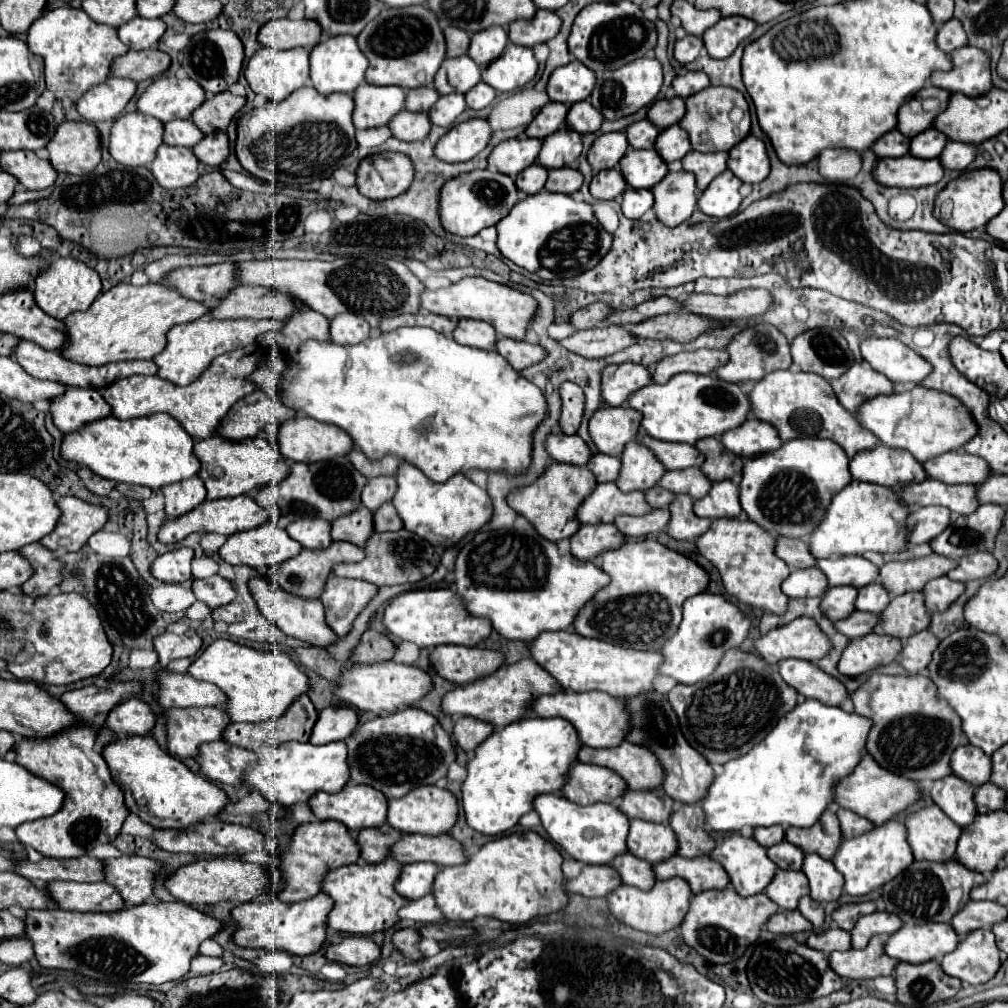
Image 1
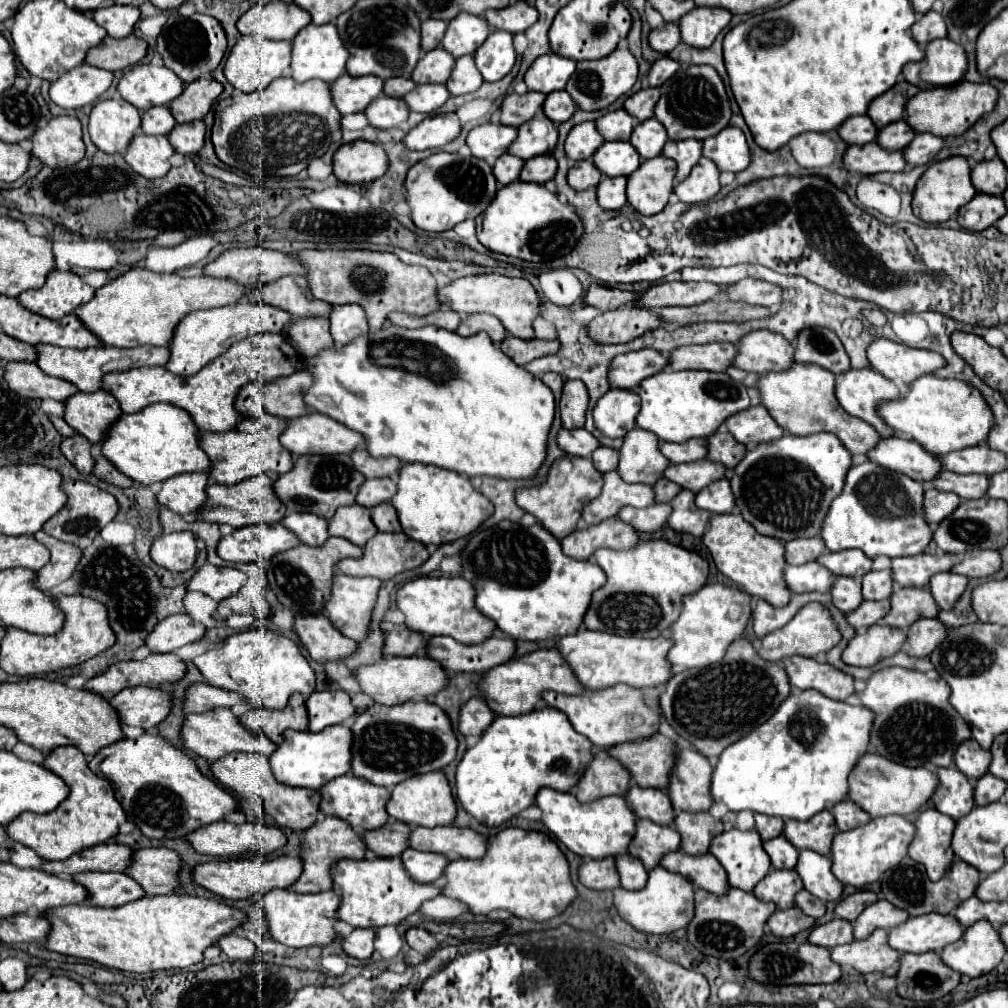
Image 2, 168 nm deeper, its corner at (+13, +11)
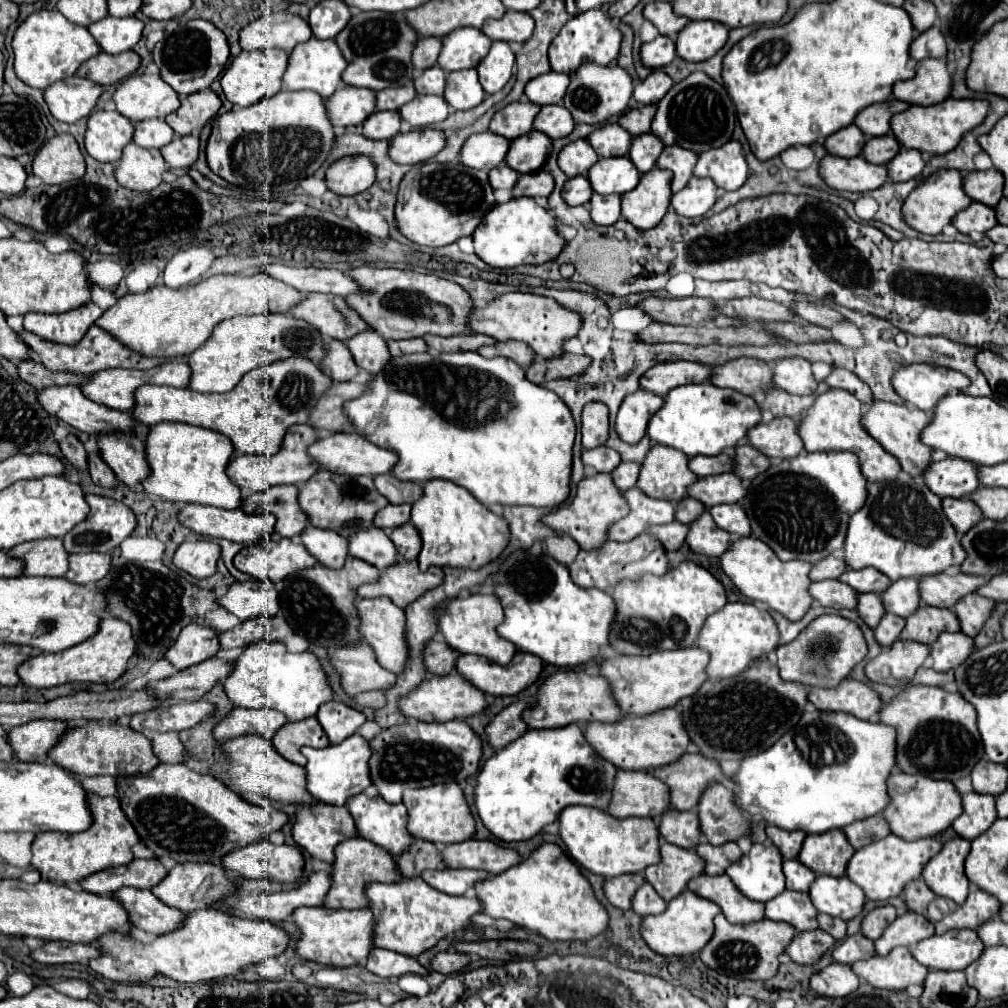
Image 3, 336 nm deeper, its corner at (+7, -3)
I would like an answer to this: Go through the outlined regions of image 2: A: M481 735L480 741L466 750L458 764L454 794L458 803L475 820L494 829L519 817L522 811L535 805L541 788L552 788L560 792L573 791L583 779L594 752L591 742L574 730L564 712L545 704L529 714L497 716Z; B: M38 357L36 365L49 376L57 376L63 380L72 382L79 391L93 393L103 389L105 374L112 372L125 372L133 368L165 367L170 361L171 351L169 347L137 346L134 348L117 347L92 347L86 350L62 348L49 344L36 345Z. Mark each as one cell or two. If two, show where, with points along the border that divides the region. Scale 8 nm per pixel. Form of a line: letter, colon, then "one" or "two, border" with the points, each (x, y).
A: one
B: one

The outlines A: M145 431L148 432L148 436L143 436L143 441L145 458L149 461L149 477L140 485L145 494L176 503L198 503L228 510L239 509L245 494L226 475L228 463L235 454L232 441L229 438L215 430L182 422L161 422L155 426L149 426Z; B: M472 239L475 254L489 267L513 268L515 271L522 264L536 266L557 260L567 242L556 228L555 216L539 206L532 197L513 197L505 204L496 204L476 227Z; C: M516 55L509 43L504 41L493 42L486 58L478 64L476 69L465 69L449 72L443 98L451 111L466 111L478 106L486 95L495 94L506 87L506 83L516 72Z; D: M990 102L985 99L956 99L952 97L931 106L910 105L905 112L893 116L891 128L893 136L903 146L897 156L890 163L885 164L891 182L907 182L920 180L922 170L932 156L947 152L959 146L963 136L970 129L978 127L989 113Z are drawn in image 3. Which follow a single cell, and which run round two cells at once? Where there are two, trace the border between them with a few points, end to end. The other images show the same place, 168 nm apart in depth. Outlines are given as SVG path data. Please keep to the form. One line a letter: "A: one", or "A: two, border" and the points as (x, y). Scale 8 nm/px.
A: one
B: one
C: two, border (476, 69), (478, 81), (487, 94)
D: two, border (903, 147), (918, 149), (928, 159)

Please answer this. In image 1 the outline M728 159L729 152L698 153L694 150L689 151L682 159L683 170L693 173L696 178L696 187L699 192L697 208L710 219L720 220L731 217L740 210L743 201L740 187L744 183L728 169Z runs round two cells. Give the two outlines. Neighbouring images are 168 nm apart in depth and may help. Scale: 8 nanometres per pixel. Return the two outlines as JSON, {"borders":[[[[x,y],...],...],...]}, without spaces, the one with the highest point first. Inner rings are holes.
{"borders":[[[[689,151],[682,159],[683,170],[693,173],[696,187],[701,193],[715,177],[727,170],[729,152],[698,153]]],[[[727,168],[721,176],[715,177],[709,186],[699,193],[697,208],[710,219],[725,219],[740,210],[743,201],[740,187],[744,183]]]]}

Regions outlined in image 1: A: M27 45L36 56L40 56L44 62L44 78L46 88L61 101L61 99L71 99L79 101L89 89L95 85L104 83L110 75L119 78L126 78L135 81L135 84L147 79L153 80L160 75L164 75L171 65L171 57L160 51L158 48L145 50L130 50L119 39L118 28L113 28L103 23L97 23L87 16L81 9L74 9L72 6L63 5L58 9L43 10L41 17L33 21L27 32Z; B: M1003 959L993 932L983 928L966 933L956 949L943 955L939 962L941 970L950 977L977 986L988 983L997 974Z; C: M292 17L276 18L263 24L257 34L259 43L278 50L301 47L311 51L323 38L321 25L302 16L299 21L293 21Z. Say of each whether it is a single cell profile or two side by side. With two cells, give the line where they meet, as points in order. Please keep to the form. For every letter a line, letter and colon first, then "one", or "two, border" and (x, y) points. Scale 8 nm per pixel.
A: two, border (129, 49), (111, 63), (110, 73)
B: one
C: one

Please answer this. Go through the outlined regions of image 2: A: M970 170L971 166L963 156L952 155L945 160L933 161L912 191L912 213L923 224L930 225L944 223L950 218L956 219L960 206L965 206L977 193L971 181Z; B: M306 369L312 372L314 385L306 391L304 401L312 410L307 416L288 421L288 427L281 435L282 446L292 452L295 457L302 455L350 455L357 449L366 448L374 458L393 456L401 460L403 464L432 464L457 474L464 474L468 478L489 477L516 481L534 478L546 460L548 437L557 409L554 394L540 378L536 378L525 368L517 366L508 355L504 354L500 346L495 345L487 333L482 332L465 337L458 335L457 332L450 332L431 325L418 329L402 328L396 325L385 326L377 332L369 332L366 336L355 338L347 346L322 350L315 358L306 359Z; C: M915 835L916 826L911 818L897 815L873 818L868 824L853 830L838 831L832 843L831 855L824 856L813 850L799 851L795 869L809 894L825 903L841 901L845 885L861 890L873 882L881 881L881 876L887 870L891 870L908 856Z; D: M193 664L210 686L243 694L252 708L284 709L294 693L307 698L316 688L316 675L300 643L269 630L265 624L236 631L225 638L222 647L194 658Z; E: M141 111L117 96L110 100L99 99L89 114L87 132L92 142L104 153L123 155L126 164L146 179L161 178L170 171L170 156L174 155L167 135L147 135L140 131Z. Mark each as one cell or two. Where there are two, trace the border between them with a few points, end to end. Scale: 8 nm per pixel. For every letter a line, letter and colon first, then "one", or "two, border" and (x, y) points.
A: one
B: two, border (312, 410), (333, 417), (358, 432), (365, 439), (366, 447)
C: two, border (831, 855), (831, 871), (844, 885)
D: one
E: two, border (139, 129), (128, 140), (127, 148), (122, 154)

